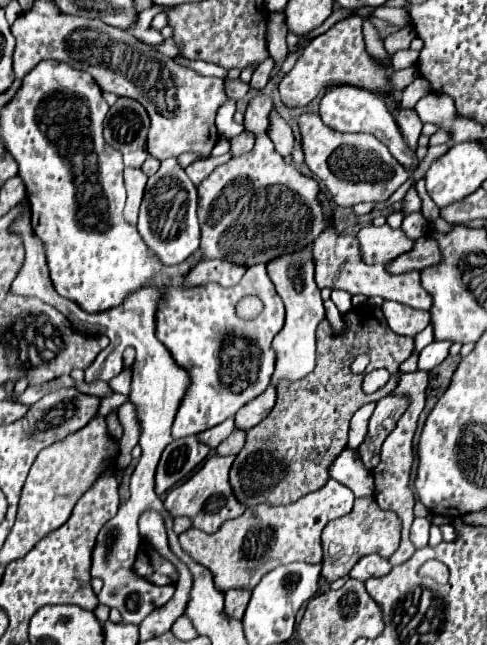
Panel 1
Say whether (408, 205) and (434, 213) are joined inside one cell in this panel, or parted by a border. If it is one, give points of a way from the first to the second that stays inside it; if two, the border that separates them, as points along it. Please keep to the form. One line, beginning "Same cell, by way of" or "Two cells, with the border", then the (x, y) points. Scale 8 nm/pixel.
Two cells, with the border (416, 184), (417, 192), (422, 200), (421, 213)

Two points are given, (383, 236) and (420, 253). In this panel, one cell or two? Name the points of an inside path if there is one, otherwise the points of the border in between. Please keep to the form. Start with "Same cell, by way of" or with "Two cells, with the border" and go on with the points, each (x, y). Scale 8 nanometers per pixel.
Two cells, with the border (384, 265), (393, 260), (393, 258), (403, 255), (405, 252), (409, 252), (409, 250), (413, 248), (414, 241)

